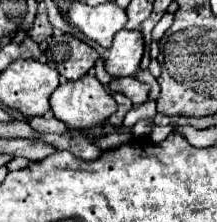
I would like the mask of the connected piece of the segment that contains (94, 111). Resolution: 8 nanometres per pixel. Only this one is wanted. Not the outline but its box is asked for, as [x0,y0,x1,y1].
[51,75,117,131]

